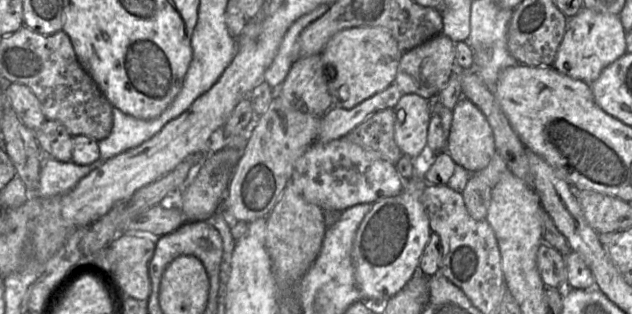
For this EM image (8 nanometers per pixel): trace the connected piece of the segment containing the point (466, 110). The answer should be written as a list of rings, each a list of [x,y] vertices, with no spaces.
[[[464,97],[453,109],[445,151],[471,174],[487,167],[496,154],[491,126],[478,107]]]

